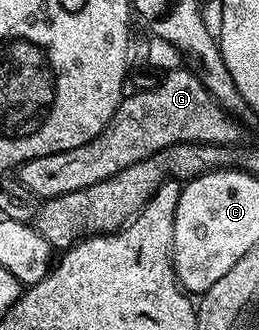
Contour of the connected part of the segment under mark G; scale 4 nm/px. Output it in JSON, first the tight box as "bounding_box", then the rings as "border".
{"bounding_box":[16,69,243,200],"border":[[[189,69],[167,70],[159,78],[162,79],[147,90],[127,93],[110,123],[88,144],[22,163],[16,170],[18,182],[36,199],[45,200],[100,184],[100,180],[108,180],[116,172],[181,142],[236,146],[243,141],[243,123],[233,118]]]}

